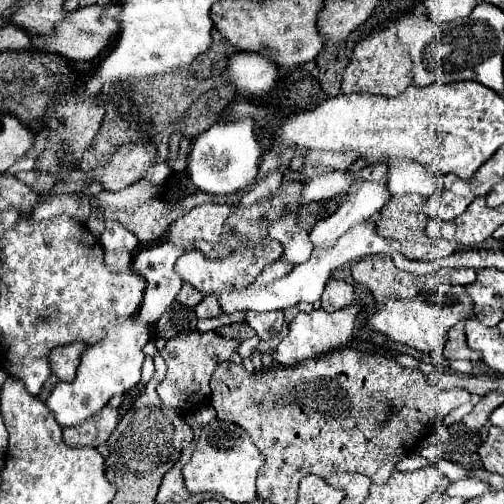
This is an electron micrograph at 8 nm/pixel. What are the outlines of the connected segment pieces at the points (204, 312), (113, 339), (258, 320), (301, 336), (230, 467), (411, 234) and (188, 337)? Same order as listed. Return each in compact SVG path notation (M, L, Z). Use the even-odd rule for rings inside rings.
M204 295L204 299L202 299L194 309L196 309L196 315L198 315L200 319L216 317L216 315L220 315L220 313L222 313L218 299L216 299L216 297L212 297L212 295Z
M128 317L120 321L114 329L110 329L108 337L96 345L88 345L82 353L82 361L78 373L72 383L58 381L46 399L50 411L62 427L74 427L98 413L114 395L122 395L132 389L140 381L140 369L144 363L142 347L150 341L148 325L136 321L136 317Z
M248 311L246 313L246 323L256 331L260 339L272 339L282 331L284 325L284 313L282 311Z
M348 305L334 313L328 313L324 309L314 309L310 313L298 313L294 317L294 321L290 321L290 333L282 339L282 343L274 351L274 359L282 365L298 365L300 361L314 359L322 353L338 349L352 337L358 313L360 313L358 305Z
M214 419L202 427L192 459L184 465L182 475L190 493L214 491L232 503L246 503L256 497L256 473L264 465L262 451L250 441L250 435L236 423Z
M400 195L400 197L392 197L380 211L380 219L376 221L376 231L382 237L392 237L396 241L402 243L402 255L406 255L408 259L438 259L438 245L432 245L432 239L428 237L426 231L426 223L428 217L422 213L422 205L424 205L424 197L420 195Z
M192 331L192 333L182 333L174 339L168 339L166 347L160 349L160 355L164 357L164 361L168 365L168 373L166 373L164 381L158 385L158 397L162 399L162 403L184 415L196 403L206 401L210 397L208 383L210 383L214 369L220 363L230 361L232 355L238 351L238 345L240 345L238 339L226 339L226 337L218 335L216 331L208 331L208 333Z

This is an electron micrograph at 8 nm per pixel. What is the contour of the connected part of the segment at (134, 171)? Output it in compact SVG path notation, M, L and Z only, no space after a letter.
M124 145L94 173L94 181L108 191L120 191L142 179L154 163L156 149L152 145Z

